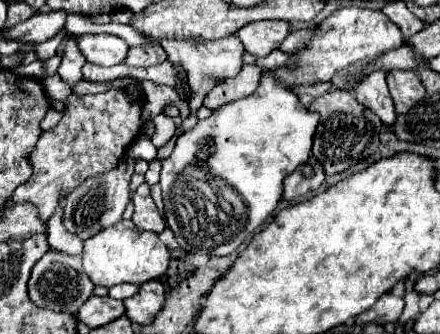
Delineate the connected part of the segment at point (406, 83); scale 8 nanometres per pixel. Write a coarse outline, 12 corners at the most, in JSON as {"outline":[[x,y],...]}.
{"outline":[[390,71],[396,113],[408,113],[422,97],[416,71]]}

